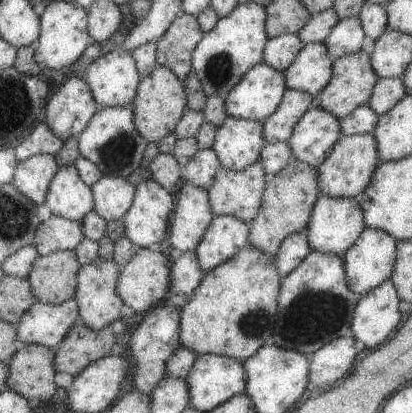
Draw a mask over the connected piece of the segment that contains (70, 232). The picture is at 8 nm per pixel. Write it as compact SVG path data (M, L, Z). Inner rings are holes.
M50 215L35 228L33 246L38 255L65 249L72 251L83 237L80 222Z

